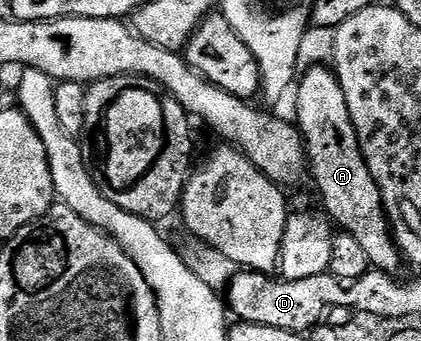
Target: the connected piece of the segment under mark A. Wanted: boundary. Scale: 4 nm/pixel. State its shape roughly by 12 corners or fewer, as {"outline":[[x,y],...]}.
{"outline":[[328,65],[294,123],[323,214],[375,270],[402,264],[382,195]]}

